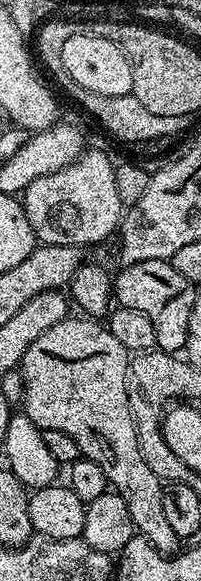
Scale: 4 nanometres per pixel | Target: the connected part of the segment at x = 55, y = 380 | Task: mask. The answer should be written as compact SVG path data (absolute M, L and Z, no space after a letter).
M70 318L51 326L51 330L39 334L39 338L27 346L27 354L23 354L19 365L25 387L23 413L39 429L63 430L63 434L68 434L75 441L75 446L79 446L82 457L96 462L103 469L103 474L107 474L112 491L118 492L123 502L127 502L134 529L151 542L156 552L170 557L182 551L183 540L175 534L175 530L171 530L163 514L163 482L155 470L147 466L141 453L133 407L129 405L131 353L104 323L93 318L80 319Z

